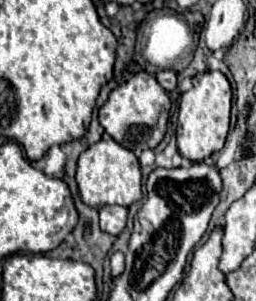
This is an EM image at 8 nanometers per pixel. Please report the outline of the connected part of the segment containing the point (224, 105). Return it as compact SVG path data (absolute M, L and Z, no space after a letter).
M202 72L192 78L192 88L180 96L176 128L178 152L186 160L200 162L224 146L230 128L230 106L232 106L232 88L222 72Z

